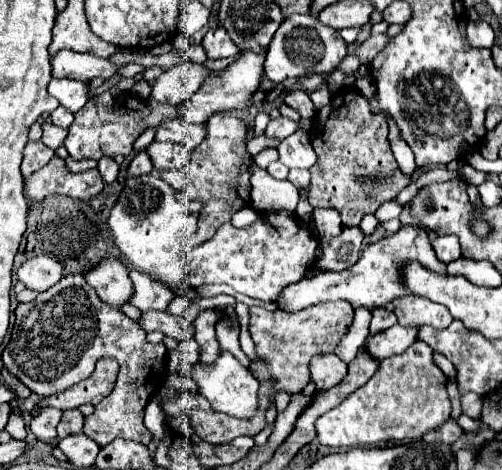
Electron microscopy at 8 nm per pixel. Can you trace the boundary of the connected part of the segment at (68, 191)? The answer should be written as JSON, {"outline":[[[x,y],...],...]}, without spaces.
{"outline":[[[57,156],[49,160],[41,170],[31,174],[25,182],[25,196],[31,202],[41,202],[47,194],[65,194],[73,198],[93,198],[103,190],[99,170],[85,170],[73,174],[65,168],[65,162]]]}

